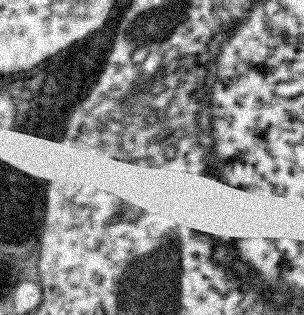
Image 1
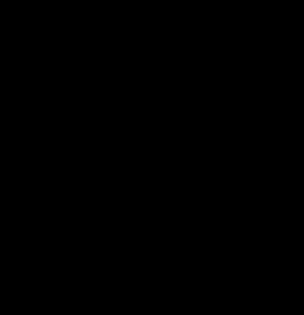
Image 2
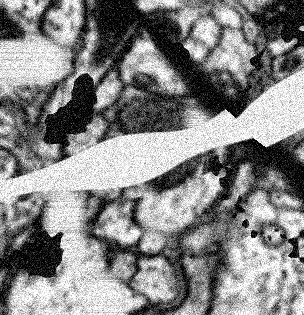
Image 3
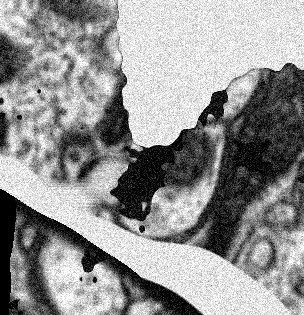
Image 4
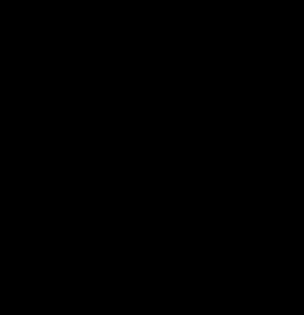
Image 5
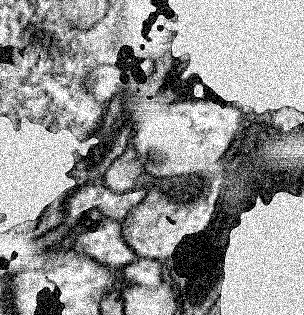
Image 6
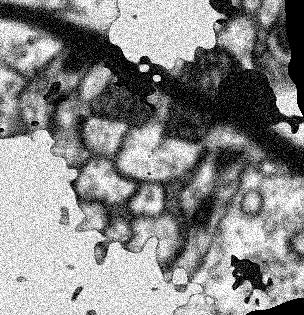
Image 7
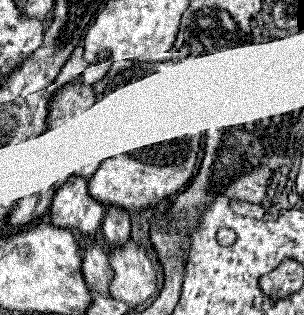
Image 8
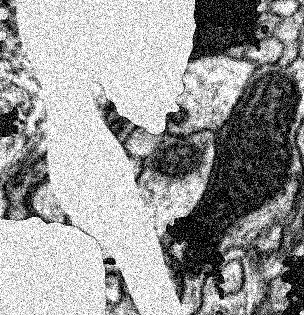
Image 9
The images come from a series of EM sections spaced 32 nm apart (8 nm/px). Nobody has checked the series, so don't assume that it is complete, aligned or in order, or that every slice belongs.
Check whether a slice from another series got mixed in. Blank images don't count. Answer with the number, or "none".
1

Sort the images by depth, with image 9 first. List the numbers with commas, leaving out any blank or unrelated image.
9, 6, 4, 7, 8, 3

